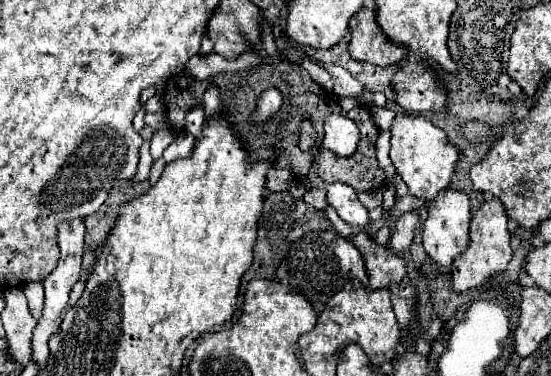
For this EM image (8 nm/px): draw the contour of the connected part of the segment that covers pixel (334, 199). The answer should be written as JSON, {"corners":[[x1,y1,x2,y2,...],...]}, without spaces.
{"corners":[[345,183,327,185,327,203,335,207,337,215,347,225,367,225,369,223,367,209,359,203,355,189]]}

